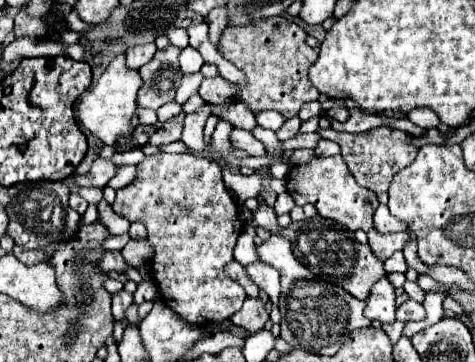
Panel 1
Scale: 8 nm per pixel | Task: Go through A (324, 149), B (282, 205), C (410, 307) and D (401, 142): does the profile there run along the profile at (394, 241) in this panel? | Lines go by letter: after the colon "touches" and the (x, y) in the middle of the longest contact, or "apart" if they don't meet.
A: touches (328, 156)
B: touches (291, 196)
C: apart
D: touches (357, 181)

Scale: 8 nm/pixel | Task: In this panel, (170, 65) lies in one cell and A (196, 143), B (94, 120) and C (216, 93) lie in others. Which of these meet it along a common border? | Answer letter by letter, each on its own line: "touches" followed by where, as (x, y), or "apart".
A: apart
B: touches (138, 90)
C: apart

